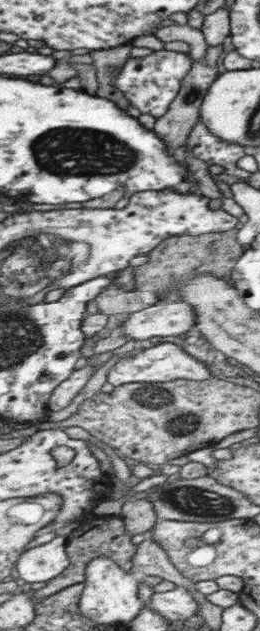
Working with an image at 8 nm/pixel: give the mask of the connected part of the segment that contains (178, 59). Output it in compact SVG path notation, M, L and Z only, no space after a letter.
M164 49L153 51L144 57L129 58L118 74L114 87L127 95L132 107L137 108L140 113L149 113L156 119L164 115L168 104L178 92L180 81L186 76L192 65L193 61L188 53Z

